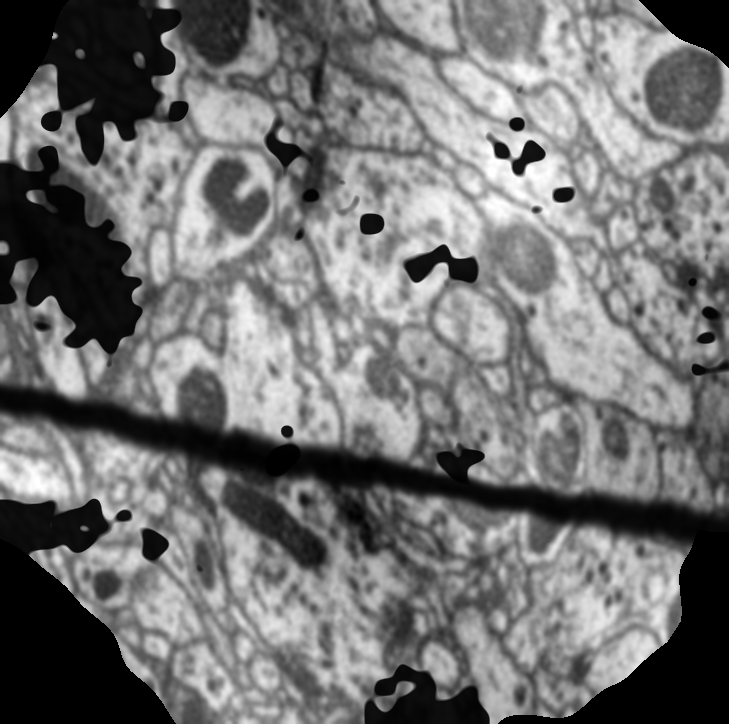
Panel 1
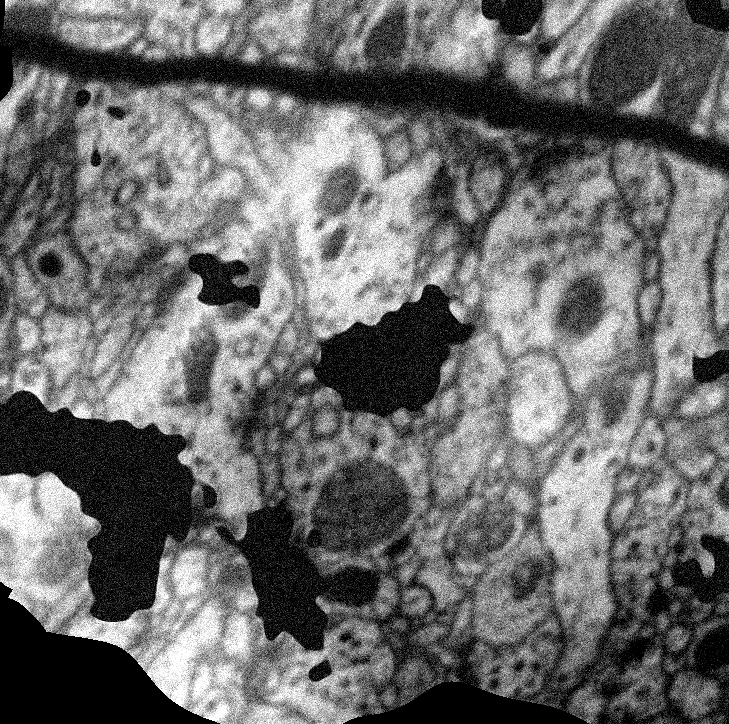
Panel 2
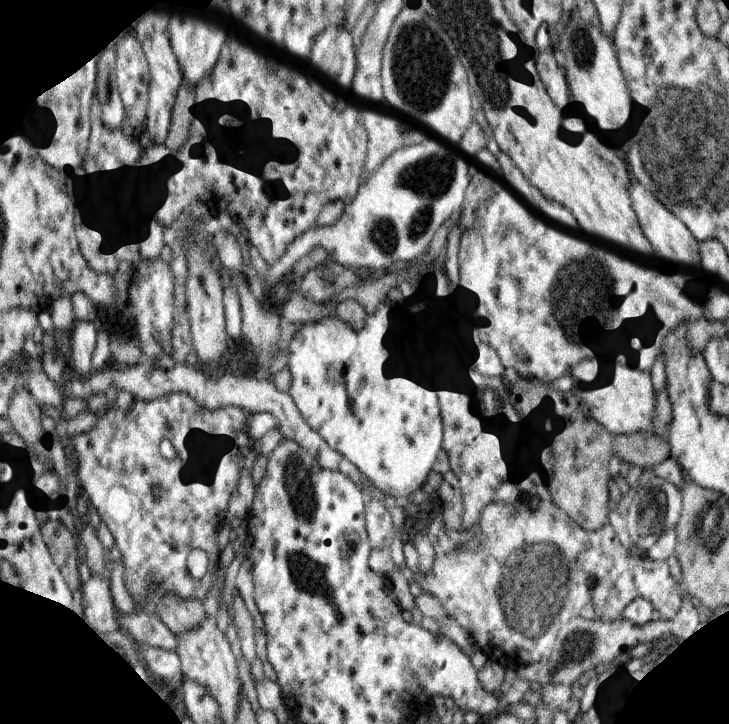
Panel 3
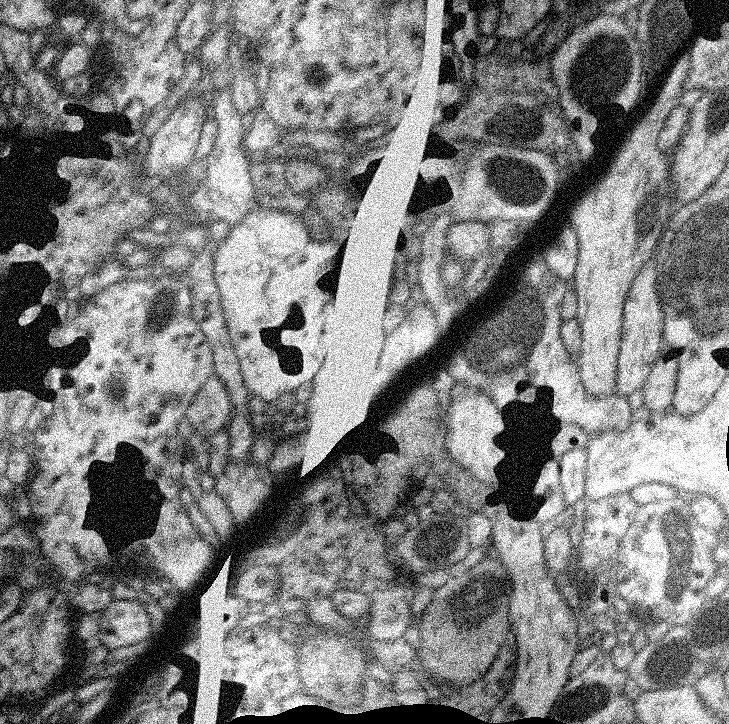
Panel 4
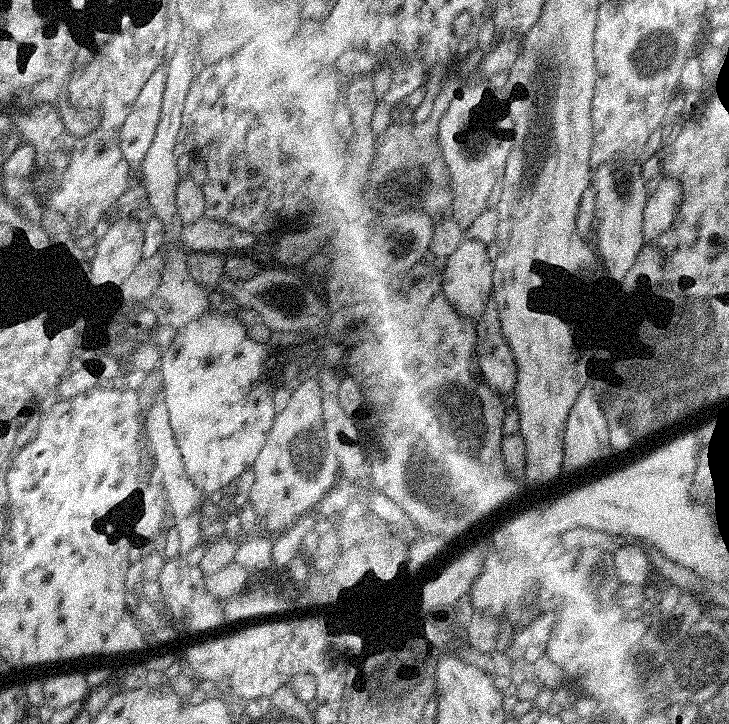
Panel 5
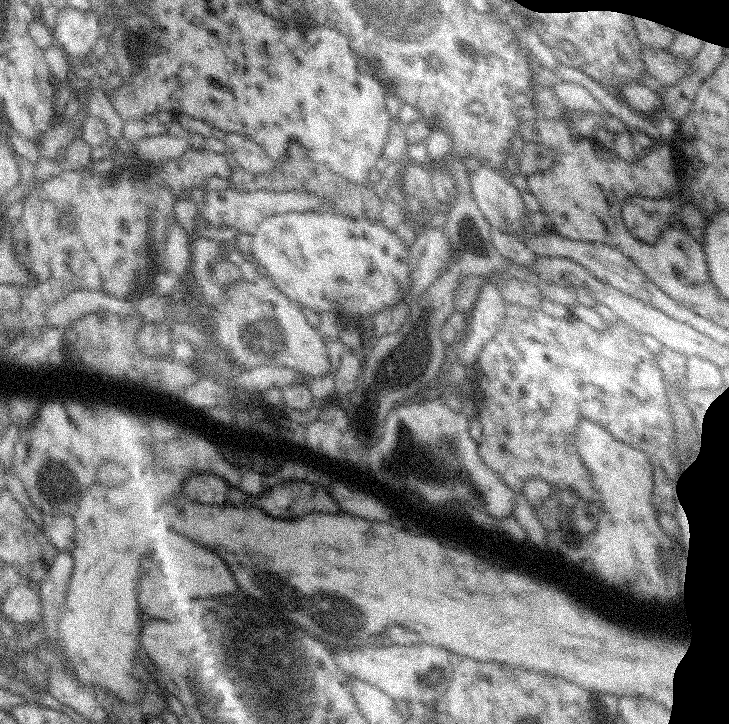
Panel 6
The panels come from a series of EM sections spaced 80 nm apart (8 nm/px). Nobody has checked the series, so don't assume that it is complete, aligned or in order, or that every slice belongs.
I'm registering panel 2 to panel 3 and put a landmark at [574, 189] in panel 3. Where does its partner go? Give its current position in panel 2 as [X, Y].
[685, 185]

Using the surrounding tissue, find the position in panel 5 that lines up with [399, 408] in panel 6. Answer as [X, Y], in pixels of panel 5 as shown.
[330, 297]

